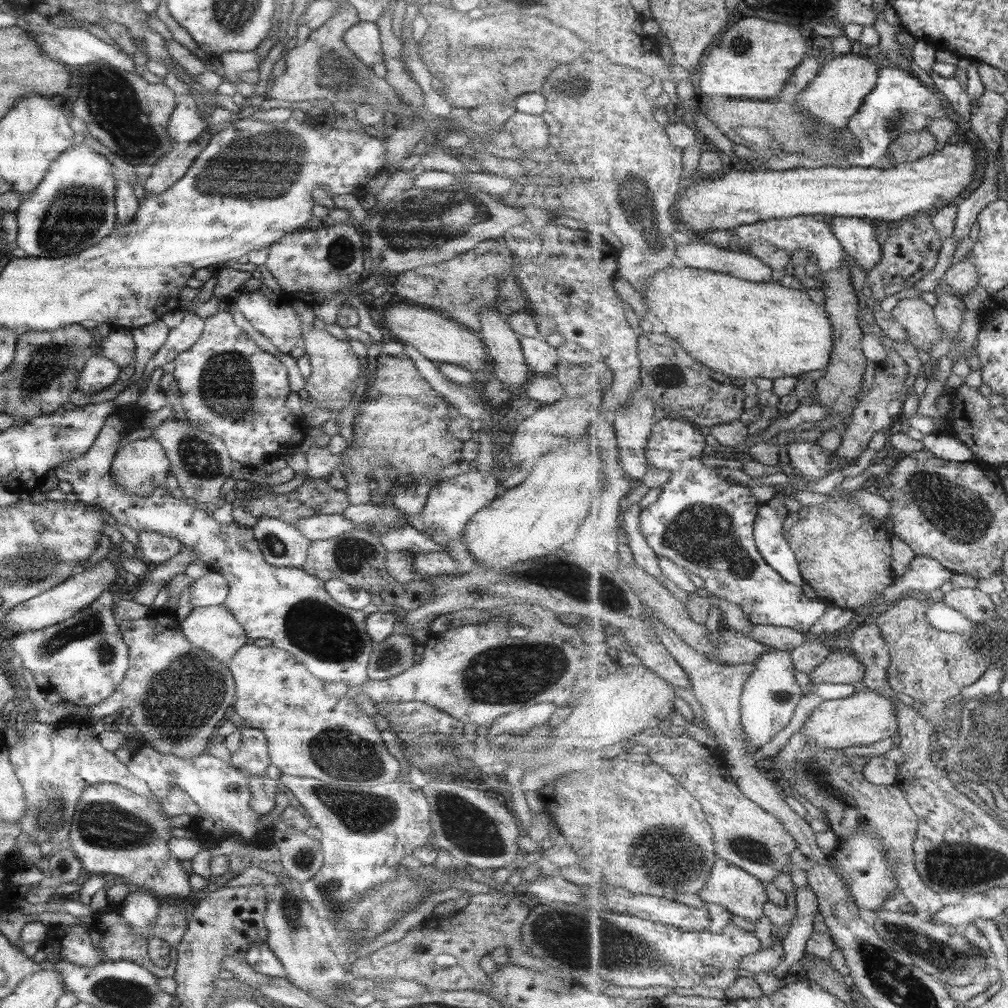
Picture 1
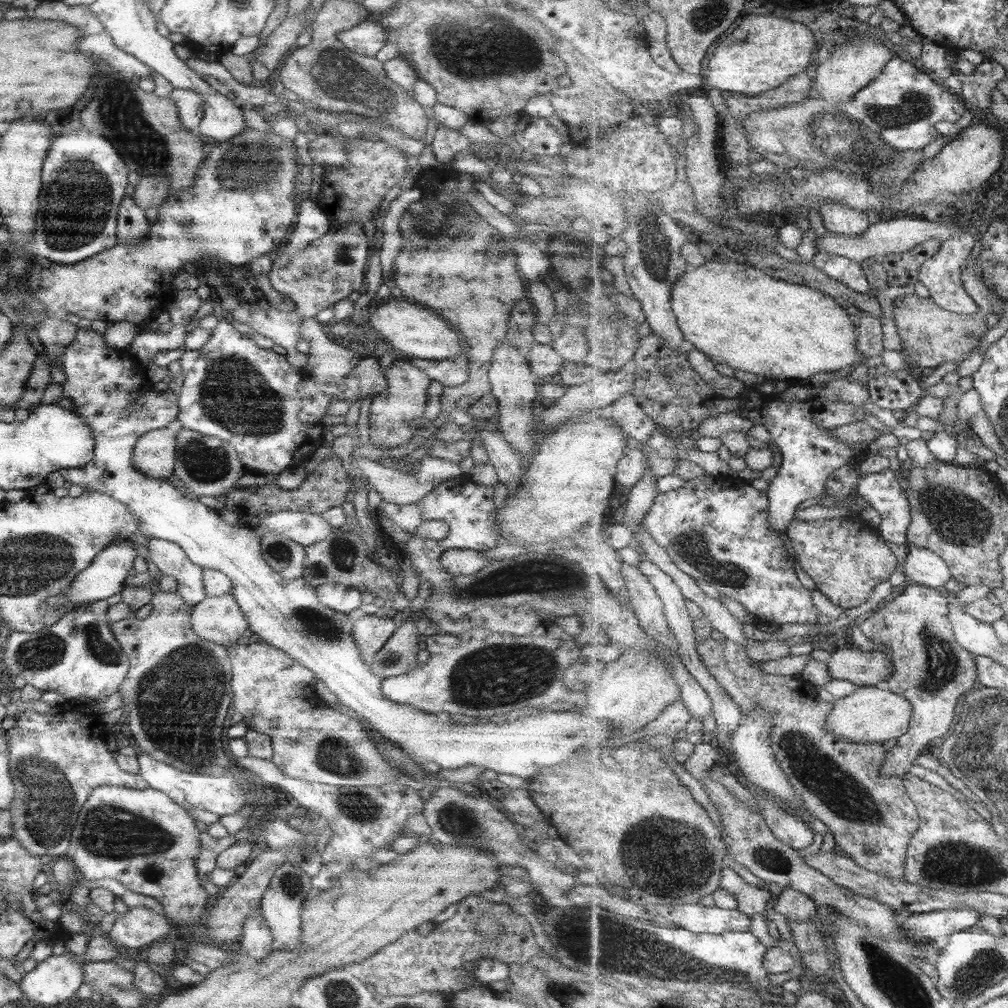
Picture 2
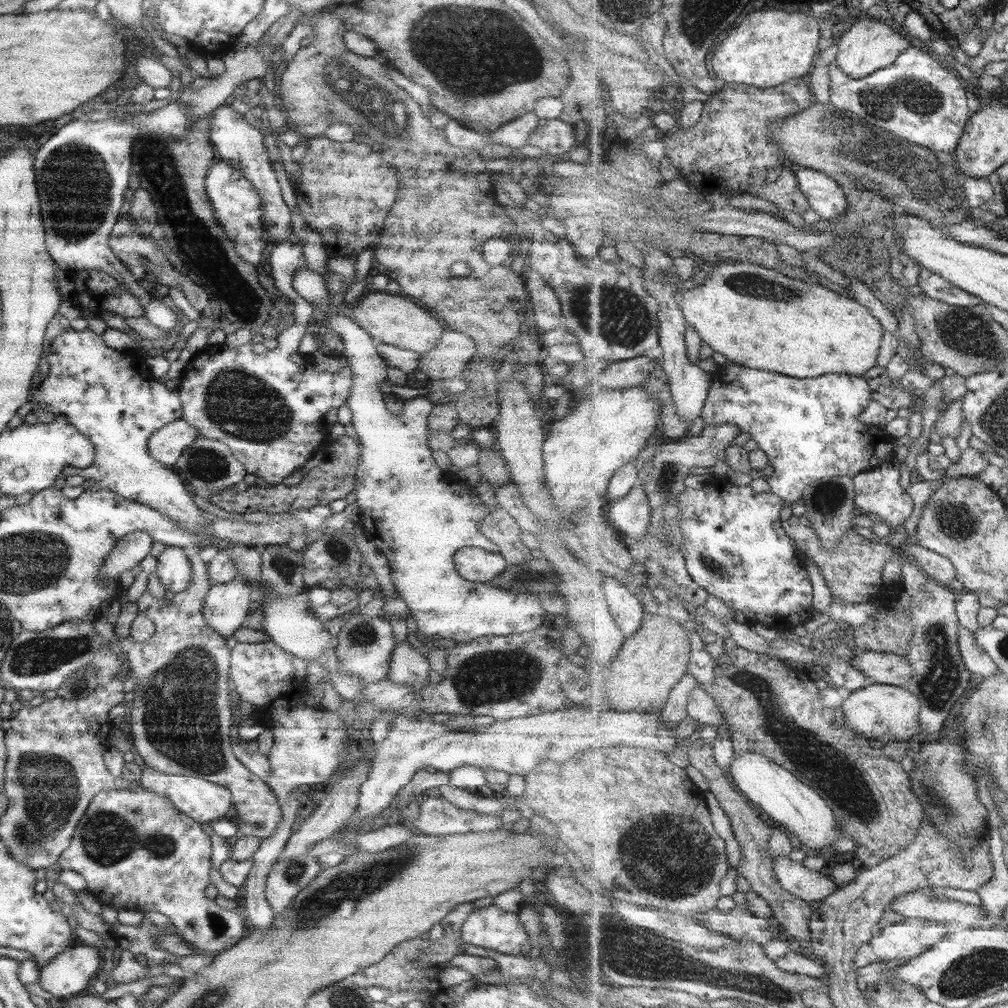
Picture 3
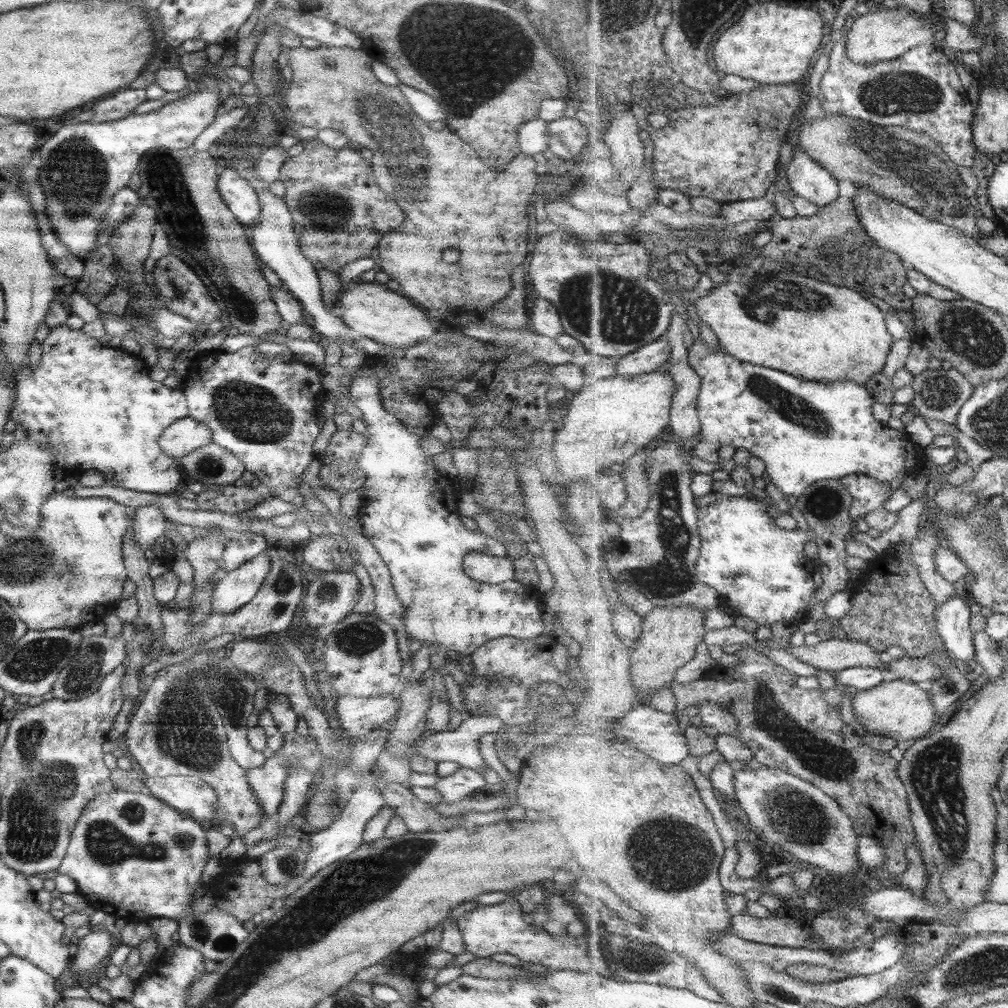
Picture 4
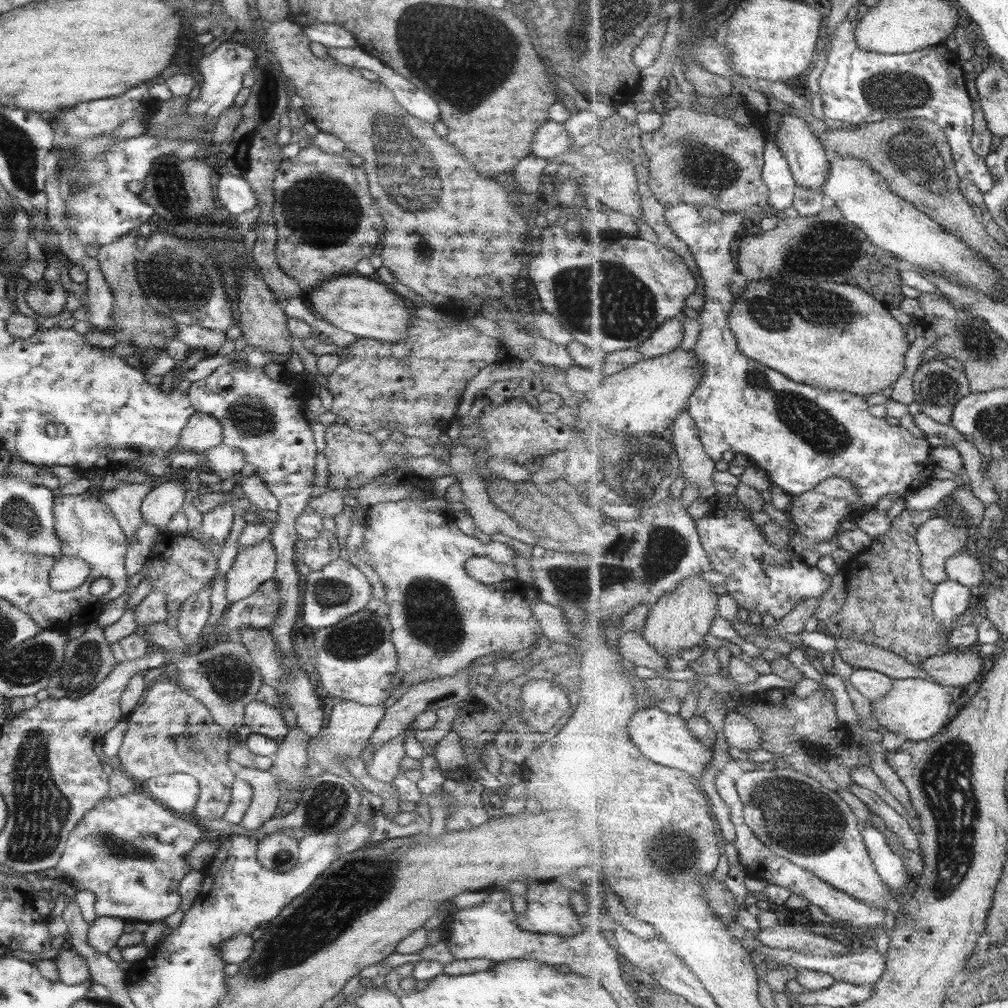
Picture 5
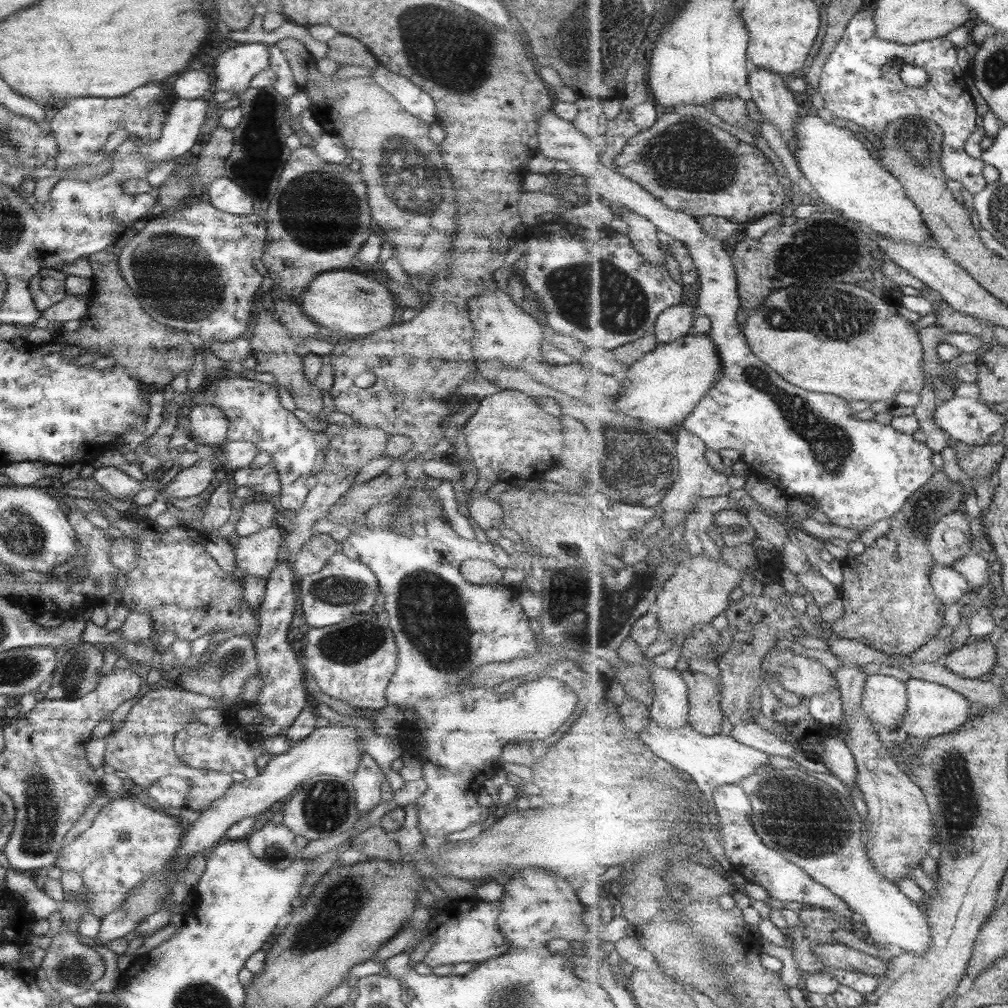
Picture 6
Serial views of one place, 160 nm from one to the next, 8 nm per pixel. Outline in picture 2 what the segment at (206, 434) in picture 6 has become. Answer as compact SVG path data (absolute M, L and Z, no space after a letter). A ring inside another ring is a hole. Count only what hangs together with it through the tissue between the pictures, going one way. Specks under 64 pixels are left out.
M174 425L171 430L163 427L143 433L139 436L135 441L132 452L132 465L144 475L156 479L167 479L167 477L172 474L174 467L176 434L179 429L181 429L179 426Z

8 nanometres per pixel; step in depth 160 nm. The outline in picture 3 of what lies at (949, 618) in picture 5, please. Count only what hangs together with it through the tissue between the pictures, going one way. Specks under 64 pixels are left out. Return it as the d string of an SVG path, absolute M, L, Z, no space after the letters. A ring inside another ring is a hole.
M960 624L959 649L963 655L963 662L973 675L980 679L986 679L1001 673L999 666L991 659L991 656L981 648L972 630Z

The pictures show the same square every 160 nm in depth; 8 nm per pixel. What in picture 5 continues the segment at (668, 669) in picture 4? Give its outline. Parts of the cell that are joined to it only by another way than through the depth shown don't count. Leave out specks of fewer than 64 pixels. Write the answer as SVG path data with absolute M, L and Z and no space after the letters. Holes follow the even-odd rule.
M691 576L681 582L675 592L665 594L661 600L652 603L652 612L648 616L641 634L651 643L667 662L673 656L681 658L683 650L691 650L703 644L705 636L710 633L713 621L719 616L717 604L720 596L716 586L699 576Z

